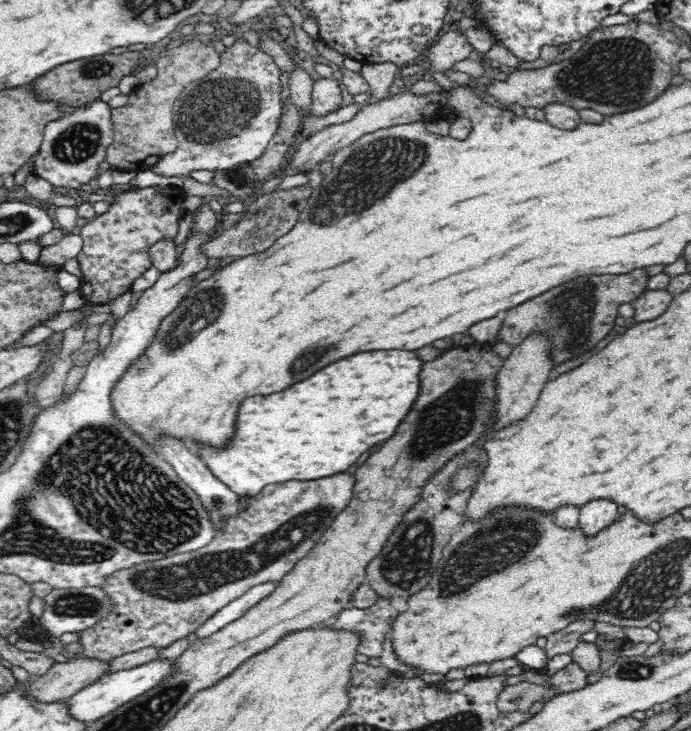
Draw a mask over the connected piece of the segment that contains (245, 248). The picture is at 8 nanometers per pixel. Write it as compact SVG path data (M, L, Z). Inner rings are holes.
M303 185L291 190L274 191L256 198L233 227L224 230L218 237L201 244L201 252L206 255L206 259L216 258L221 260L264 252L274 244L276 238L284 236L296 224L298 216L306 208L313 192L314 190L308 185Z

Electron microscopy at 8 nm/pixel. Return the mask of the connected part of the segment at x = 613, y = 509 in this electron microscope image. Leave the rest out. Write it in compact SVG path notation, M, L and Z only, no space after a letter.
M592 500L590 504L586 502L580 508L580 528L584 530L584 534L596 534L602 528L610 526L618 516L618 504L612 500Z

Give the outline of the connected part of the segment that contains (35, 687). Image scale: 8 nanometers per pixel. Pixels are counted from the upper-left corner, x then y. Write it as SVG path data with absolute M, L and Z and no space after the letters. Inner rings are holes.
M79 654L67 662L54 663L44 676L33 678L26 693L42 703L66 701L80 689L104 677L110 666L110 662Z

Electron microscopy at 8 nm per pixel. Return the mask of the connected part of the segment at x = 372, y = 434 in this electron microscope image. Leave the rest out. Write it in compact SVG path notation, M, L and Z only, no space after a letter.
M406 350L360 352L340 362L332 362L324 370L312 374L312 378L296 382L280 394L246 398L246 402L240 404L236 434L230 444L222 448L200 446L198 456L220 482L224 482L241 497L256 496L268 484L280 484L288 480L316 480L344 472L362 452L372 448L376 442L384 442L396 432L396 426L418 396L420 368L422 360L418 360L414 352Z

